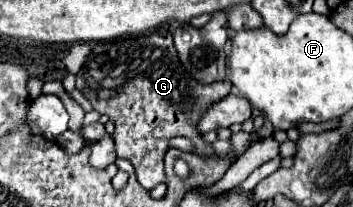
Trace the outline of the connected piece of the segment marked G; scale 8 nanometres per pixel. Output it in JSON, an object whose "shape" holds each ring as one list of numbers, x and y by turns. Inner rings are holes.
{"shape":[[162,28,150,34,96,42,88,60,76,74,76,88,90,100,96,112,106,114,116,124,112,138,118,156,130,160,136,168,138,182,146,190,152,190,156,184,164,182,164,154,172,136,186,136,192,140,196,154,214,154,212,146,202,142,196,122,210,104,228,96,232,84,228,80,212,84,192,80,180,66,172,34]]}

